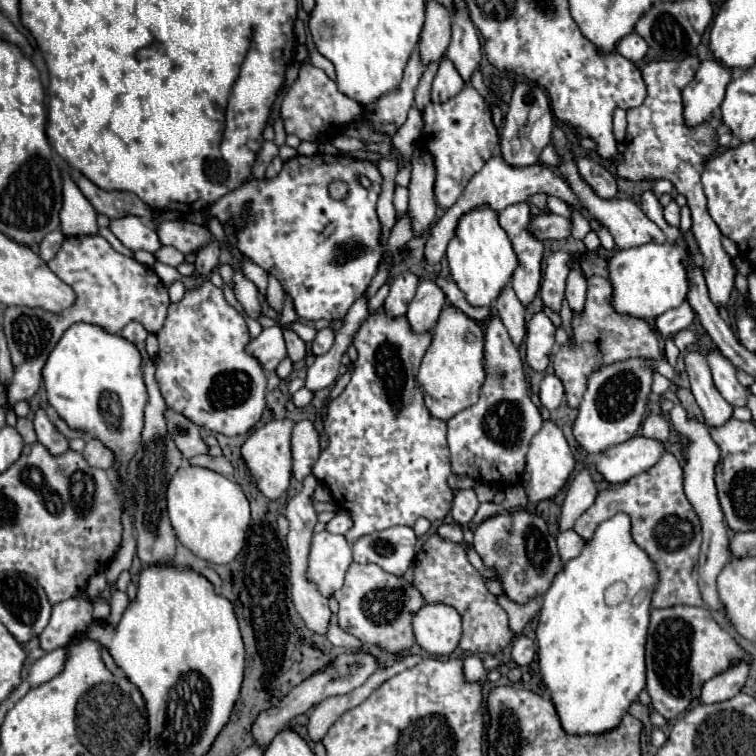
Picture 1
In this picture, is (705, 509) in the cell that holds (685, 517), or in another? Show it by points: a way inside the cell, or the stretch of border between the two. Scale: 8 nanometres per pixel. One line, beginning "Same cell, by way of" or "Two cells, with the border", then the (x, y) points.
Two cells, with the border (683, 467), (684, 493), (692, 504), (696, 515), (698, 515), (703, 535), (697, 564), (698, 585), (702, 595)

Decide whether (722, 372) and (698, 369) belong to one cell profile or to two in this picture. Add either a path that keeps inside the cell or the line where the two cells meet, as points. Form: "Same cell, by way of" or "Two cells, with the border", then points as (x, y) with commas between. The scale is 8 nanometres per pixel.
Two cells, with the border (707, 356), (714, 385), (720, 392), (720, 395), (733, 408)

